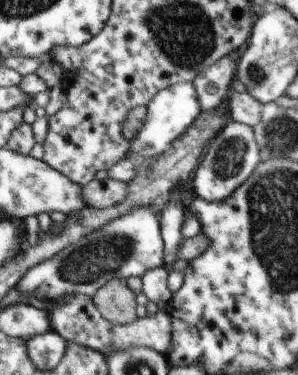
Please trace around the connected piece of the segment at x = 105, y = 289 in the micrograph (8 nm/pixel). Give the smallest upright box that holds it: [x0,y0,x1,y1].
[93,278,136,324]

